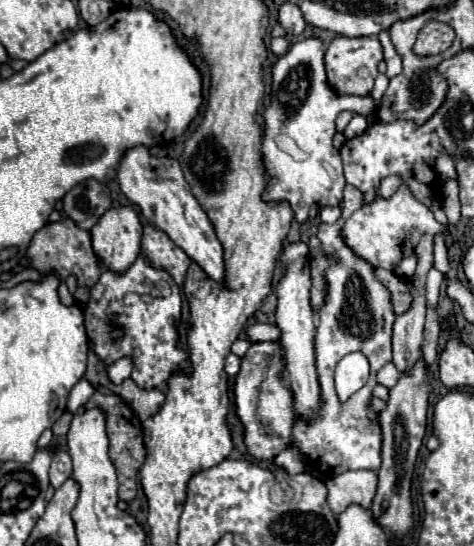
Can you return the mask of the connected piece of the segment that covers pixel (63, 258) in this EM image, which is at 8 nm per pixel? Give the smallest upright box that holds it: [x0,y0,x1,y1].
[28,218,102,286]

